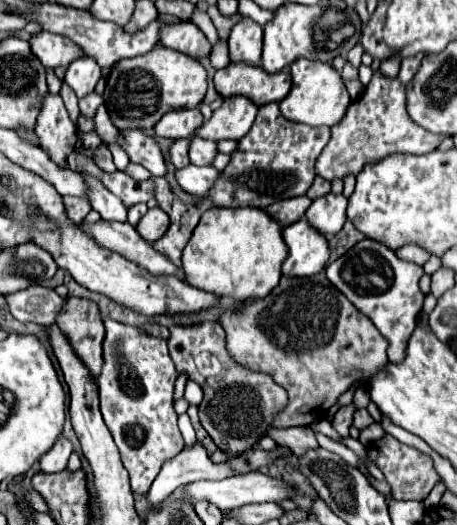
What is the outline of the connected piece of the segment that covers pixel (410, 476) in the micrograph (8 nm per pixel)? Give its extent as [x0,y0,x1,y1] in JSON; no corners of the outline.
[367,435,441,501]

